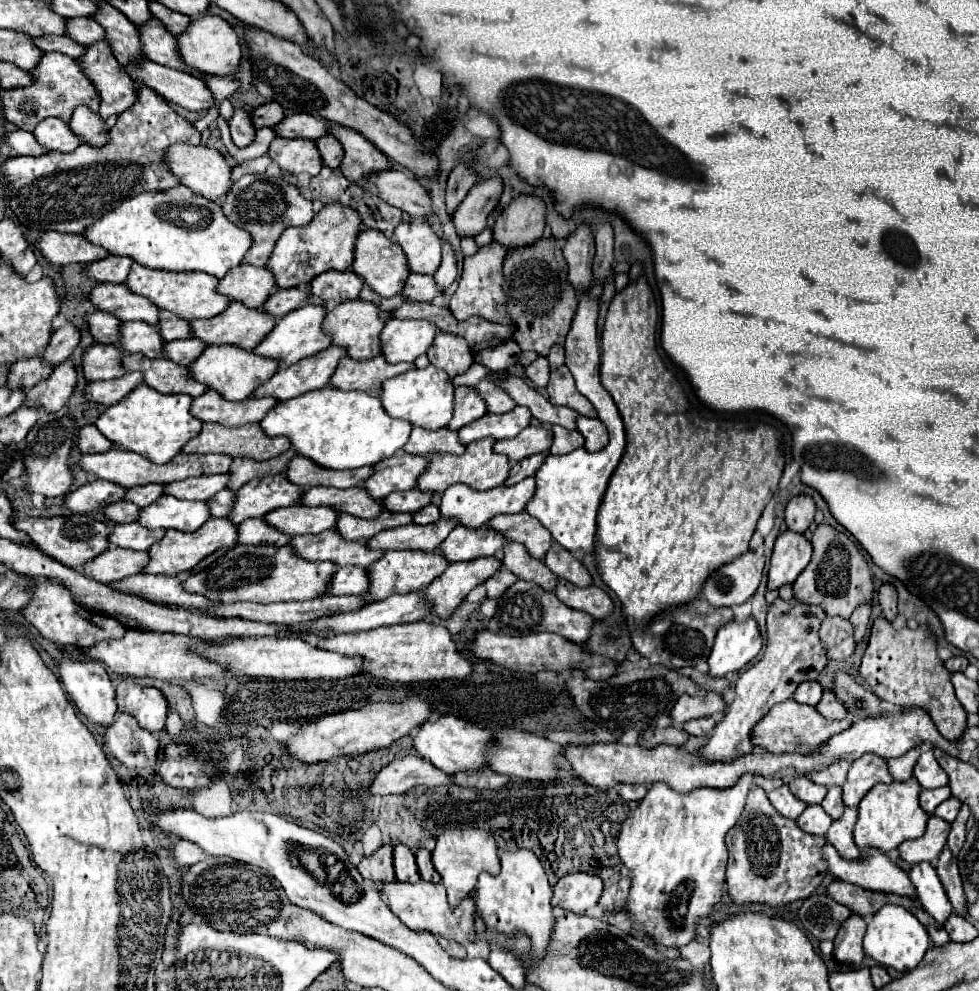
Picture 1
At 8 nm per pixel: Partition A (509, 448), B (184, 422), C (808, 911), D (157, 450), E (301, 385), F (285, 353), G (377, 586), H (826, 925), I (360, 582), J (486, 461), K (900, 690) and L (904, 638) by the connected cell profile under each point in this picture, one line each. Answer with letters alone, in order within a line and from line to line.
A
B D
C H
E
F
G
I
J
K L

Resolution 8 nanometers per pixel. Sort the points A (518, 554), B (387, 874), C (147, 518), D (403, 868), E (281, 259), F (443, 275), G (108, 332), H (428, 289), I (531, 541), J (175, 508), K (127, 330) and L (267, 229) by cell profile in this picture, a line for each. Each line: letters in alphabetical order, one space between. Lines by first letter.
A
B
C J
D
E
F
G
H
I
K
L

